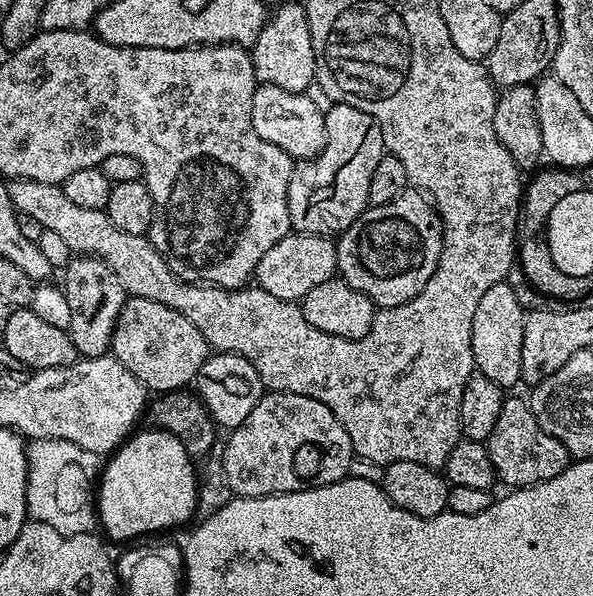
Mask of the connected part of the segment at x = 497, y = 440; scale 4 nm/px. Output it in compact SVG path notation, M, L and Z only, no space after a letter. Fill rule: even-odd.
M503 398L500 417L496 421L496 429L492 429L490 438L485 440L487 449L490 450L490 456L494 462L494 470L497 478L507 483L507 488L517 489L519 487L534 487L538 483L550 483L552 477L556 477L560 473L564 473L564 469L570 466L572 456L569 449L554 436L553 430L544 428L543 420L534 416L530 410L527 400Z

